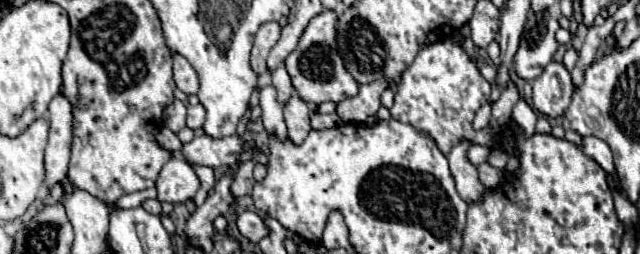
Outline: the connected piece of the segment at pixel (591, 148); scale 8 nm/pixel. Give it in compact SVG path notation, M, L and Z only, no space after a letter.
M584 137L582 151L590 159L594 159L606 173L610 173L614 177L614 181L616 181L616 191L622 191L622 187L618 185L618 173L616 173L616 165L614 165L614 157L612 157L610 147L598 137Z

